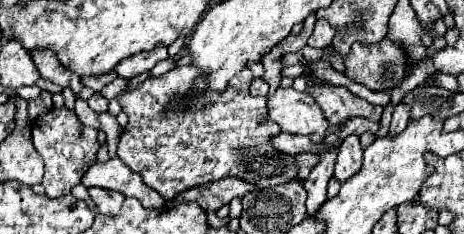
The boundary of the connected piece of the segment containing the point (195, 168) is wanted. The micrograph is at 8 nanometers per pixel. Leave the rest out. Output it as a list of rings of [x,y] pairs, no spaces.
[[[188,65],[188,67],[174,67],[172,71],[168,71],[168,73],[160,75],[160,77],[150,77],[150,79],[146,79],[144,83],[140,83],[138,87],[126,89],[126,91],[120,91],[120,93],[118,93],[118,103],[122,105],[124,113],[128,115],[128,125],[126,125],[126,129],[122,131],[122,137],[120,137],[120,143],[118,143],[118,157],[130,167],[130,171],[138,173],[138,175],[142,177],[142,181],[144,181],[148,187],[152,187],[154,191],[158,191],[166,201],[168,201],[168,199],[174,199],[174,197],[176,197],[178,193],[182,193],[182,191],[188,191],[190,187],[200,187],[200,185],[206,185],[206,183],[212,183],[212,181],[218,181],[218,179],[224,179],[224,177],[238,177],[238,179],[242,179],[242,181],[248,181],[248,183],[258,185],[258,187],[276,187],[276,185],[282,185],[282,183],[288,183],[288,181],[296,181],[296,179],[298,179],[298,165],[294,163],[292,155],[282,155],[282,151],[274,151],[274,147],[272,147],[272,143],[270,143],[270,139],[272,139],[274,135],[282,133],[282,131],[280,131],[280,127],[268,117],[266,99],[264,99],[264,97],[252,97],[252,95],[248,93],[250,83],[252,83],[252,71],[250,71],[250,69],[240,71],[238,75],[234,75],[234,79],[230,79],[230,87],[226,87],[226,91],[222,91],[222,93],[220,93],[220,91],[203,91],[191,99],[184,112],[171,111],[171,102],[174,97],[185,97],[192,90],[194,80],[201,75],[204,75],[204,72],[191,65]]]

